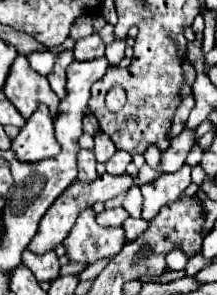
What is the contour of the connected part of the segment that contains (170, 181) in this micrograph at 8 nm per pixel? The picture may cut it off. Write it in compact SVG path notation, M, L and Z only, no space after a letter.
M184 164L180 168L180 172L164 174L164 176L158 176L152 184L144 184L144 188L142 188L142 196L144 196L142 218L144 220L152 220L164 204L168 204L184 194L184 190L192 184L190 170L192 170L192 166Z

